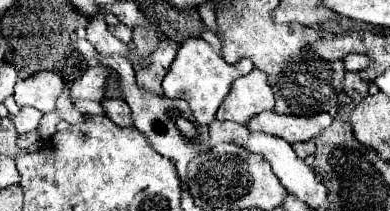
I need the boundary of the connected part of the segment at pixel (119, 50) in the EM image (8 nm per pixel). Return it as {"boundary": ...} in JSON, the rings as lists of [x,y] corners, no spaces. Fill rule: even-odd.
{"boundary":[[[103,18],[89,20],[89,24],[87,24],[87,40],[97,48],[99,54],[105,54],[105,56],[111,56],[111,54],[127,56],[129,54],[129,46],[125,46],[121,40],[117,40],[107,30],[107,22]]]}

